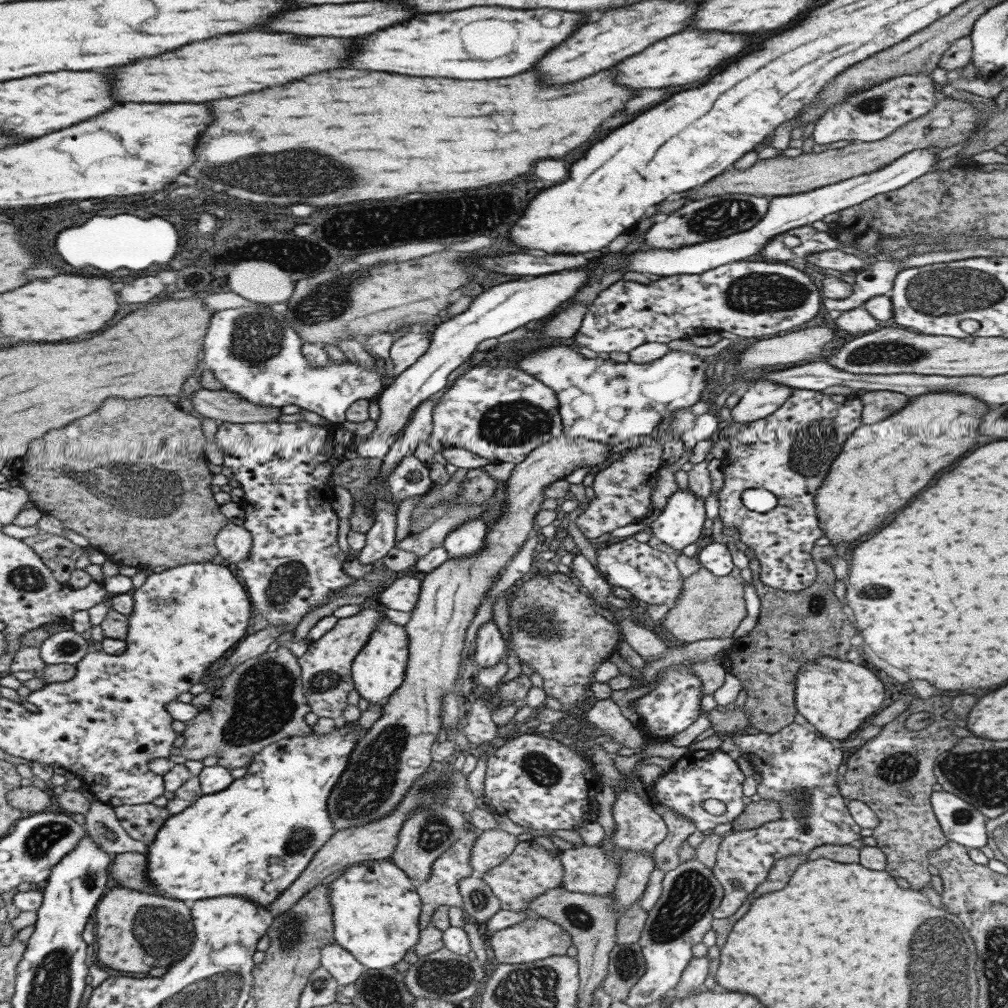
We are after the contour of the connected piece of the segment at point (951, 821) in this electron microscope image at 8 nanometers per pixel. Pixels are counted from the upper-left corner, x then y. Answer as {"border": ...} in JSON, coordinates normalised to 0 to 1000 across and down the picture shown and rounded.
{"border":[[[924,785],[923,800],[938,831],[947,837],[962,841],[977,839],[978,810],[975,810],[955,792],[942,786]]]}

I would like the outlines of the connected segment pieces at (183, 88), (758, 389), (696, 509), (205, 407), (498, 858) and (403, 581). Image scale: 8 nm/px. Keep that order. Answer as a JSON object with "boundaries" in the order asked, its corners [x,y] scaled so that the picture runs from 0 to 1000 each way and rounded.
{"boundaries":[[[[243,32],[233,36],[213,36],[176,48],[150,60],[136,60],[124,67],[110,67],[112,91],[118,101],[205,101],[229,97],[245,91],[279,85],[305,73],[314,73],[340,65],[350,50],[350,40],[332,36],[293,36]]],[[[763,378],[747,380],[724,407],[726,419],[744,420],[763,413],[783,395],[786,385]]],[[[683,484],[670,486],[650,516],[642,520],[644,530],[671,547],[674,552],[677,545],[688,539],[698,527],[697,497]]],[[[197,386],[187,393],[190,406],[199,414],[209,415],[215,420],[249,421],[253,419],[273,419],[278,412],[278,405],[254,402],[236,391],[219,387]]],[[[499,823],[477,824],[466,845],[466,860],[474,868],[480,866],[485,861],[497,857],[497,854],[508,846],[513,836],[511,828]]],[[[416,570],[394,573],[378,585],[376,597],[384,604],[408,608],[417,588],[417,577]]]]}

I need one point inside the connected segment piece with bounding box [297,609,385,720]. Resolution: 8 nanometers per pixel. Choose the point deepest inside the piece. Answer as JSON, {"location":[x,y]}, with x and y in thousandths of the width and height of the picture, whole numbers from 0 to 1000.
{"location":[322,660]}

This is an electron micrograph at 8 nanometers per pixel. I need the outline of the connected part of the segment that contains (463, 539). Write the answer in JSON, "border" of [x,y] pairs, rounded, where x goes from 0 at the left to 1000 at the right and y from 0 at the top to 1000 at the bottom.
{"border":[[[480,512],[464,514],[459,520],[445,527],[438,539],[438,544],[443,546],[445,555],[465,553],[473,546],[479,545],[479,538],[482,531],[482,523],[479,519]]]}

